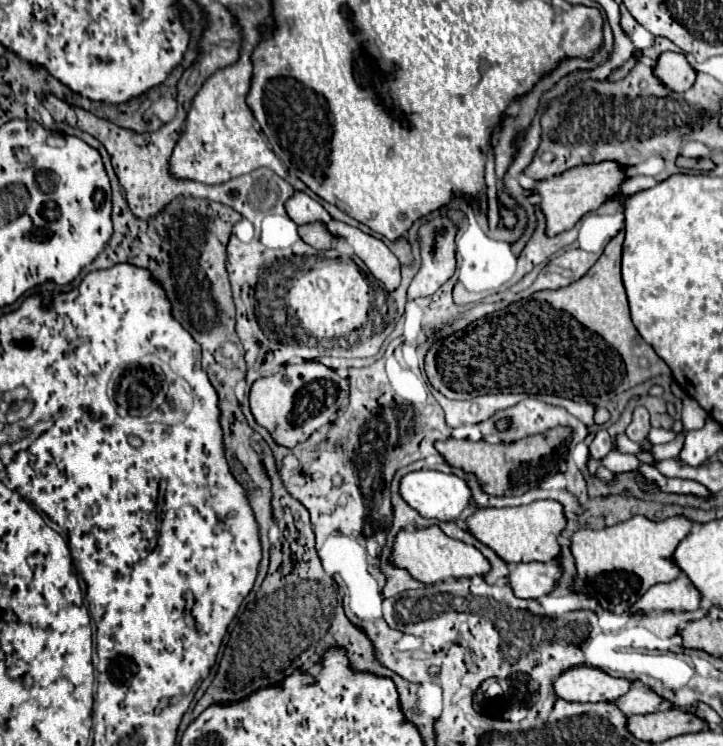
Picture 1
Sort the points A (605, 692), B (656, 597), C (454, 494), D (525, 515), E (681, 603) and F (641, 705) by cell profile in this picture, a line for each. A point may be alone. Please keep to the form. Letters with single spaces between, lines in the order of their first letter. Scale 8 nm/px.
A
B E
C
D
F

